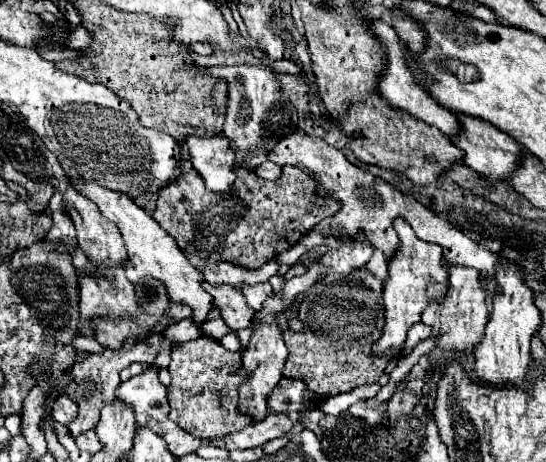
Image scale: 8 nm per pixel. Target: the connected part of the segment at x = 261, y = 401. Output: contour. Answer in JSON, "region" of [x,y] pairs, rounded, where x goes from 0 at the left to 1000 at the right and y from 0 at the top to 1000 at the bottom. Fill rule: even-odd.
{"region":[[[570,567],[551,597],[537,597],[533,606],[526,606],[522,619],[515,623],[515,632],[496,632],[496,641],[485,649],[482,667],[474,675],[467,675],[467,684],[463,684],[463,727],[452,745],[452,758],[445,762],[445,792],[460,814],[441,831],[441,861],[438,861],[438,887],[445,896],[456,896],[463,905],[463,913],[474,913],[485,905],[485,896],[489,896],[485,853],[493,853],[493,844],[500,844],[500,835],[507,835],[507,827],[518,814],[515,801],[518,801],[518,788],[526,775],[526,749],[515,732],[515,710],[507,697],[507,684],[518,680],[540,654],[544,636],[559,632],[588,597],[595,597],[595,589],[599,589],[599,580],[592,571]]]}

